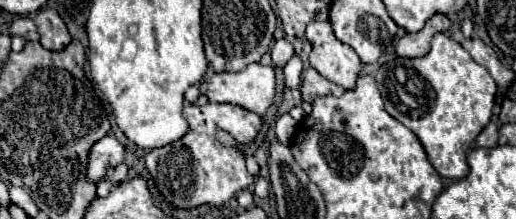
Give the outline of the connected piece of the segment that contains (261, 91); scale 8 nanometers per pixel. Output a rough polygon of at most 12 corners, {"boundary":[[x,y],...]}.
{"boundary":[[251,63],[215,73],[205,95],[265,115],[275,95],[273,67]]}

